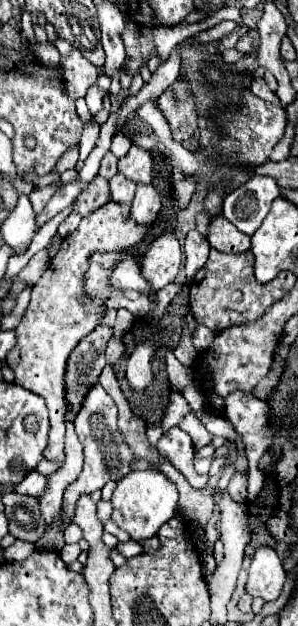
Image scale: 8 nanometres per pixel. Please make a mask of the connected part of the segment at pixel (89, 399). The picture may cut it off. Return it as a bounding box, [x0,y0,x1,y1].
[61,383,135,532]

